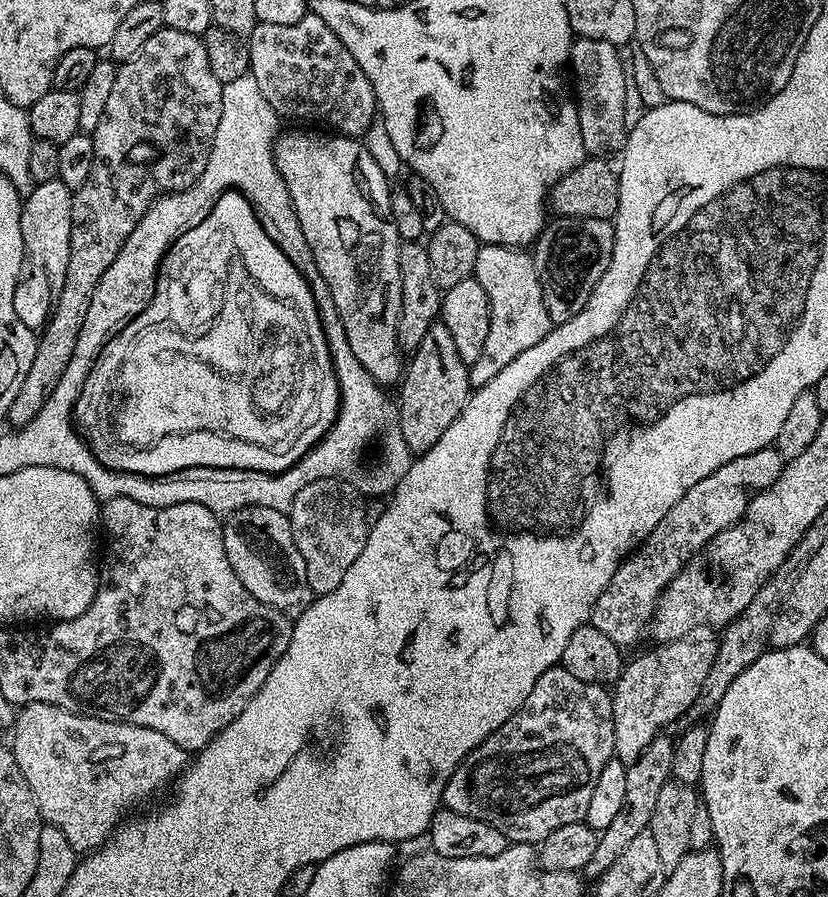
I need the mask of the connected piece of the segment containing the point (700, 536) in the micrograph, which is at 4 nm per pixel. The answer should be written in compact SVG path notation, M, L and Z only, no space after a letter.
M769 446L750 454L742 454L742 458L726 462L726 466L718 466L714 474L706 474L702 482L694 482L694 486L690 486L690 490L686 490L686 494L682 494L682 498L674 502L670 514L666 514L666 518L662 518L662 522L654 526L643 544L621 564L614 578L610 578L606 590L598 594L590 623L602 630L602 634L606 634L610 642L621 646L638 643L640 635L643 632L645 635L649 627L652 609L664 593L664 587L718 533L743 518L749 502L779 478L785 463L779 450Z

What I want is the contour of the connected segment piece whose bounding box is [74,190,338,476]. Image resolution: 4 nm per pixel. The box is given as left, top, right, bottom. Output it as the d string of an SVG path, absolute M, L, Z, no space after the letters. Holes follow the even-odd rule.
M229 190L223 192L212 204L210 214L204 220L196 221L192 227L196 231L196 264L204 260L204 268L208 264L216 264L220 268L220 280L216 284L224 284L228 280L228 288L224 288L224 312L220 312L220 320L216 320L216 328L204 336L204 340L184 340L184 336L176 336L176 332L168 332L169 320L164 320L168 309L168 264L161 262L156 277L156 293L152 301L129 324L125 324L115 336L105 344L100 356L93 364L86 382L82 386L82 394L76 399L74 409L74 427L80 433L88 449L94 453L100 463L117 472L136 472L139 476L164 476L168 472L177 472L183 468L249 468L259 472L278 473L292 467L296 461L305 456L315 444L322 439L324 433L332 426L338 411L337 404L324 404L324 389L328 384L336 384L336 376L325 376L325 368L317 359L316 346L313 344L312 331L301 307L297 307L292 296L280 296L276 292L276 268L272 268L272 247L276 244L270 238L266 228L260 224L255 210L242 193ZM108 404L116 404L116 412L112 412L112 420L108 420Z

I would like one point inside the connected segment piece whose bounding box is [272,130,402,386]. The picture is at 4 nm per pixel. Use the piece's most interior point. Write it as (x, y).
(341, 198)

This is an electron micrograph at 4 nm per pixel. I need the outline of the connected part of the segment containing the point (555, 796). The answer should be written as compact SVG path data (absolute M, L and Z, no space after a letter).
M559 666L548 668L534 682L534 690L522 702L520 709L494 734L490 734L476 747L444 787L443 807L454 814L474 818L502 830L502 834L513 844L539 845L558 826L579 824L590 806L590 793L602 766L614 756L614 714L612 698L607 687L582 682L574 678L570 670Z

